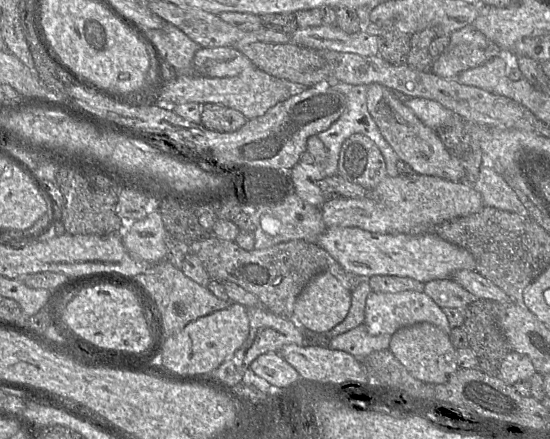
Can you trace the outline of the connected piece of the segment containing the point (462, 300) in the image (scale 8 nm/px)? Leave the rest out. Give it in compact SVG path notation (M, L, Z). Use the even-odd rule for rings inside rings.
M451 278L424 283L424 293L440 308L466 309L476 297Z

